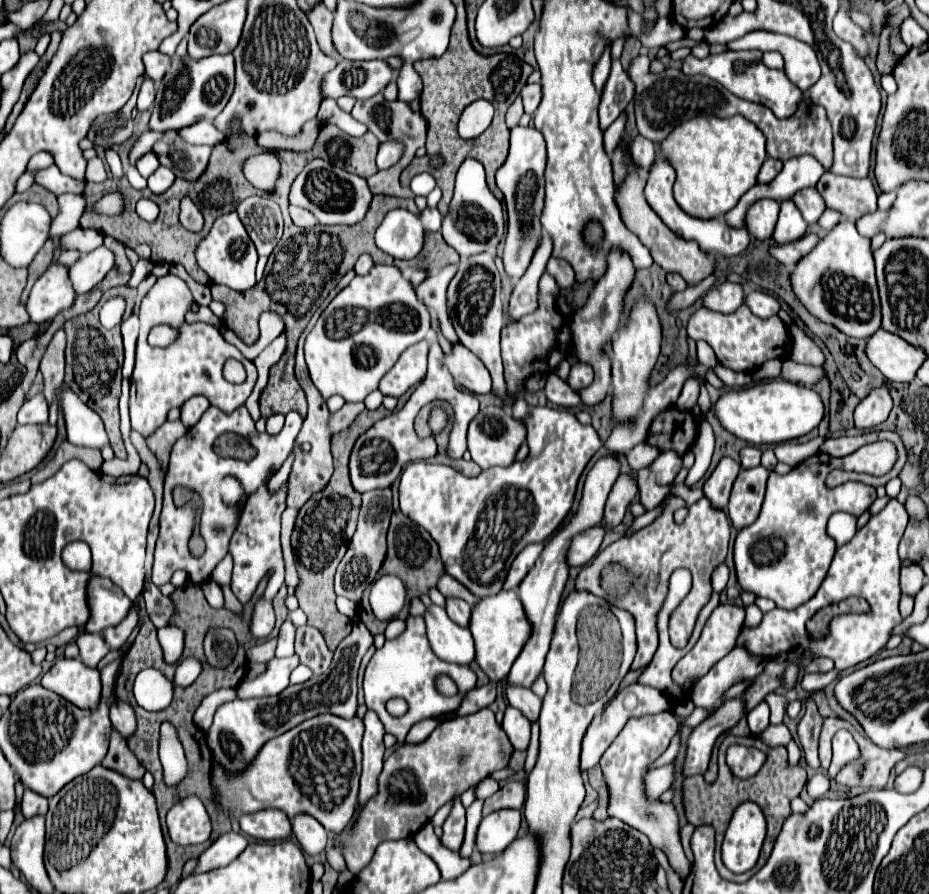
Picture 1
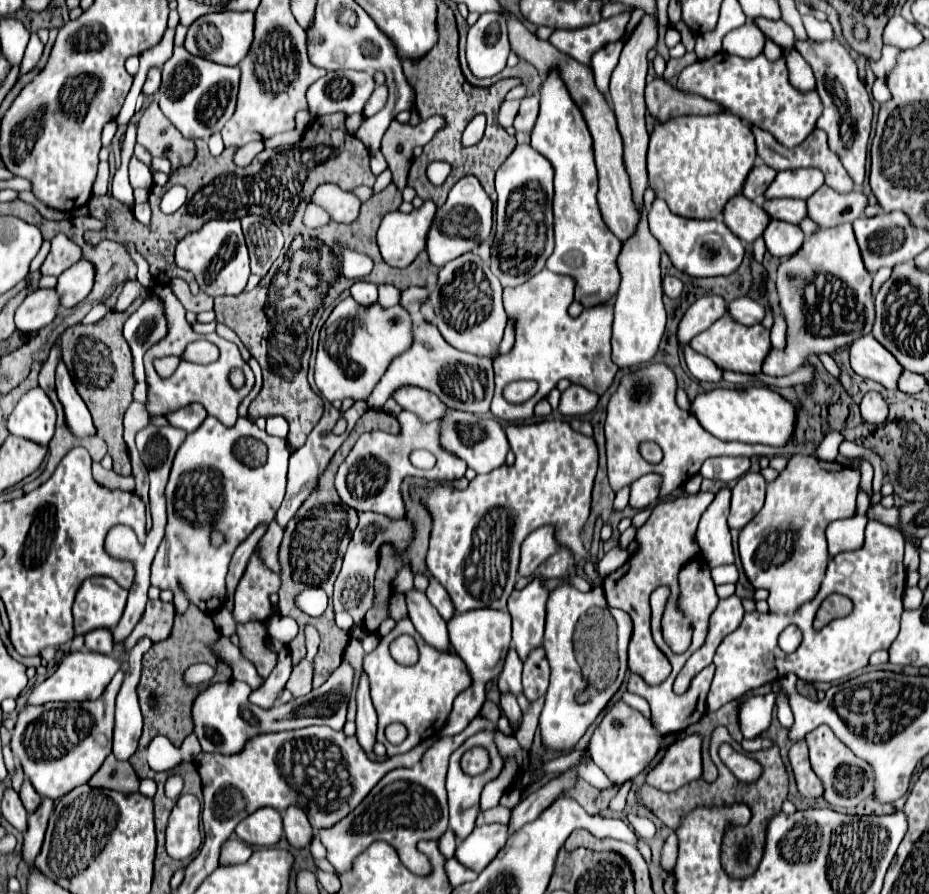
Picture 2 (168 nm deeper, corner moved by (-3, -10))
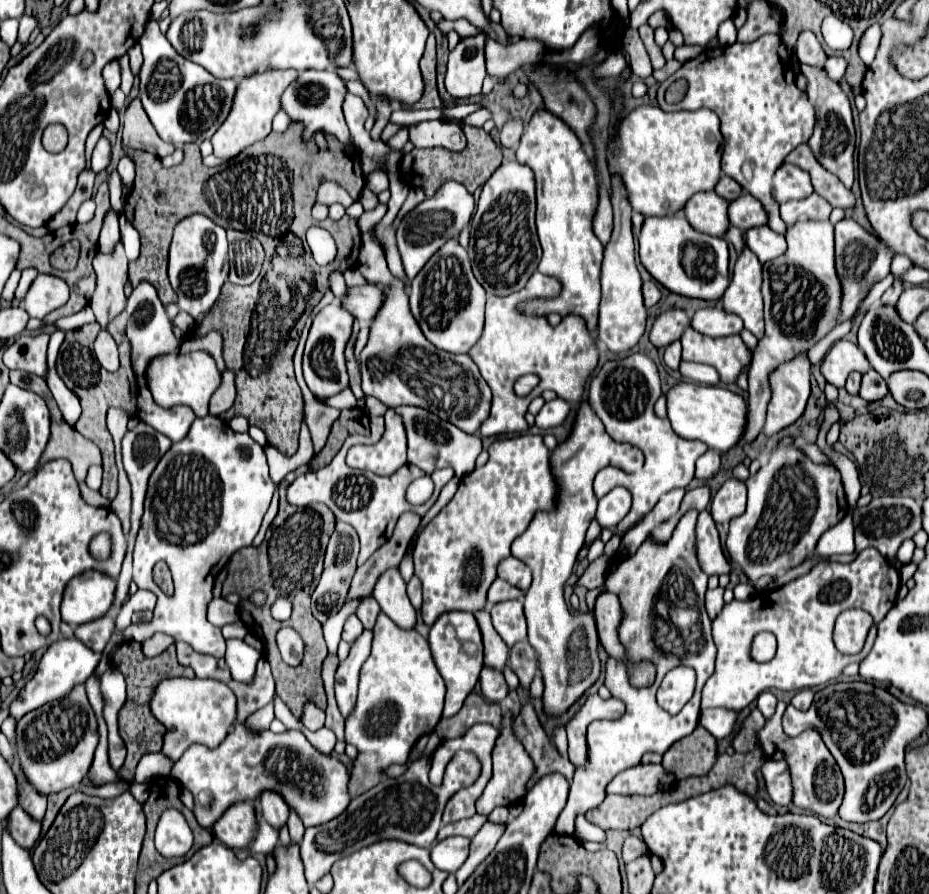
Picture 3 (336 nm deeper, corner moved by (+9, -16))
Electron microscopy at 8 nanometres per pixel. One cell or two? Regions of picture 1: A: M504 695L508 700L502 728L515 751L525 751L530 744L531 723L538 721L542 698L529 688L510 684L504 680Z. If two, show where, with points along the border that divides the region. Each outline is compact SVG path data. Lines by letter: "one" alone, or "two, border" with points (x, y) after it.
A: two, border (508, 705), (516, 707), (531, 722)

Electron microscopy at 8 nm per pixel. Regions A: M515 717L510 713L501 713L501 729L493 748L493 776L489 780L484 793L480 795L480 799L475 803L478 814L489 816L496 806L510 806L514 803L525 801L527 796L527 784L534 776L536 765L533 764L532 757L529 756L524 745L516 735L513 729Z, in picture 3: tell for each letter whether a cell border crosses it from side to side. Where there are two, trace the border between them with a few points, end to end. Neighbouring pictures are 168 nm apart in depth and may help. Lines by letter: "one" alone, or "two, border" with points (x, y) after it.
A: one

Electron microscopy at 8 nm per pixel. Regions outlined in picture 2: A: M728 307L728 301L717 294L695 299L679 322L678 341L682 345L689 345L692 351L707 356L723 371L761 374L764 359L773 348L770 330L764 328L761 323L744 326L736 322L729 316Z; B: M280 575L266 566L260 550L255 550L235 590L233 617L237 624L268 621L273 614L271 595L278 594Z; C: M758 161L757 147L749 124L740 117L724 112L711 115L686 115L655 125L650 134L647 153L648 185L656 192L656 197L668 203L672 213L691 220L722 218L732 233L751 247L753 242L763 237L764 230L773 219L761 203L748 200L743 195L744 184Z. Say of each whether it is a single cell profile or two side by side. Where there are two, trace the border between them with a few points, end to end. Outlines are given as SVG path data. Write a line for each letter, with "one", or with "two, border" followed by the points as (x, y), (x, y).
A: two, border (728, 315), (723, 315), (714, 321), (698, 333), (689, 344)
B: one
C: two, border (742, 194), (738, 193), (723, 208), (722, 217)

